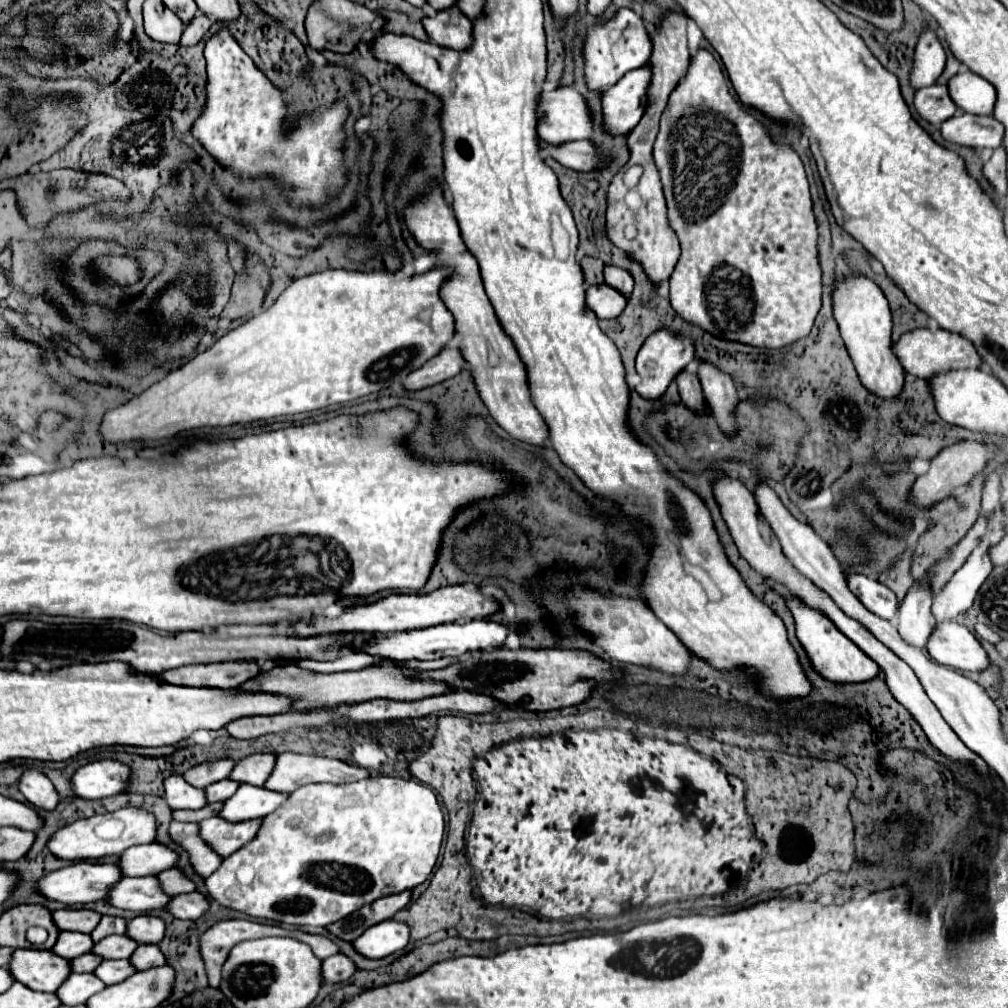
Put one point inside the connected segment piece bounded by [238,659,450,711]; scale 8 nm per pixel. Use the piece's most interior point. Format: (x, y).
(306, 690)

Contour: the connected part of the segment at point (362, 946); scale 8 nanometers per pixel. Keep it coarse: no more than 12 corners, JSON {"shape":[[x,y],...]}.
{"shape":[[402,921],[366,929],[352,947],[366,959],[388,957],[408,945]]}

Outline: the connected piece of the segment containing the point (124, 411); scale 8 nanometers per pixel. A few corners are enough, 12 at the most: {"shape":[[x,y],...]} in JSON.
{"shape":[[448,269],[300,277],[108,443],[378,393],[454,337]]}

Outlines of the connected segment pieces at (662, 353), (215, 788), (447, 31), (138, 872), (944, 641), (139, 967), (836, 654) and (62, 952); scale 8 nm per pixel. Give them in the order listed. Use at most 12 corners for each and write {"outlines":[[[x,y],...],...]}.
{"outlines":[[[660,329],[636,357],[644,399],[660,399],[694,359],[688,337]],[[222,779],[206,787],[206,801],[226,801],[238,783]],[[448,7],[422,19],[430,41],[468,49],[472,21]],[[160,843],[134,845],[120,855],[126,877],[156,875],[176,865]],[[954,621],[938,623],[930,657],[960,671],[990,665],[980,641]],[[138,945],[130,955],[136,971],[164,965],[158,945]],[[778,587],[814,669],[862,683],[878,665],[822,611]],[[62,931],[52,953],[72,961],[88,953],[90,935]]]}

